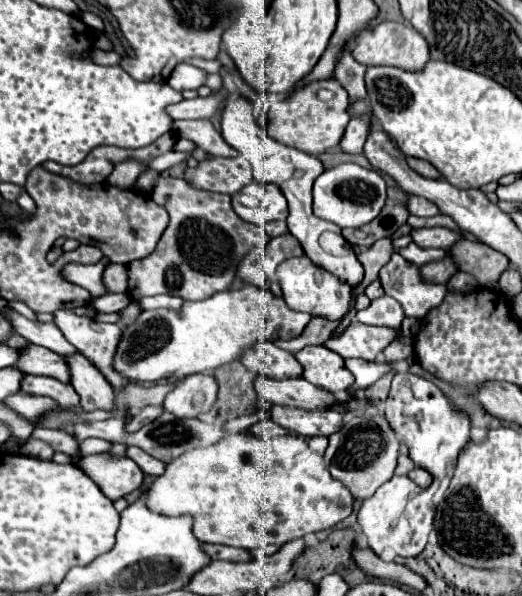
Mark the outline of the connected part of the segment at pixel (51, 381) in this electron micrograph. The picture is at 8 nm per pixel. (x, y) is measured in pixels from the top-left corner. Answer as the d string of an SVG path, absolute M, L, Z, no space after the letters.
M26 374L20 382L20 390L26 394L34 394L34 396L48 396L64 408L72 408L80 404L78 394L76 390L72 390L70 384L64 384L50 376L28 376Z

